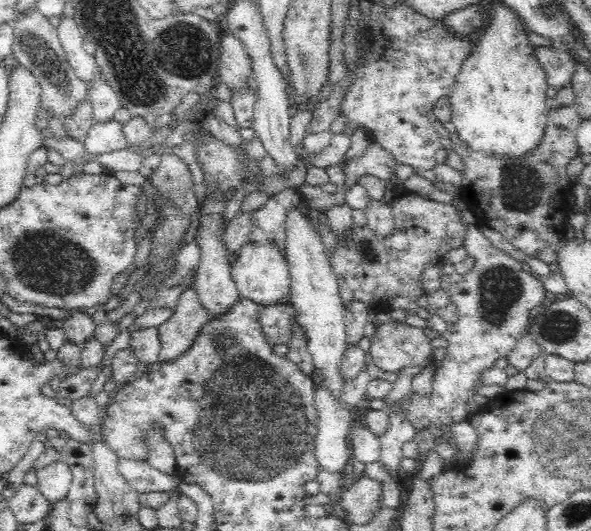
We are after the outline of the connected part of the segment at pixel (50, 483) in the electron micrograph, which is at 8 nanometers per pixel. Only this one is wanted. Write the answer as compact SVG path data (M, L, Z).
M62 456L44 466L44 468L37 473L37 477L37 487L52 504L68 495L73 474L64 456Z

